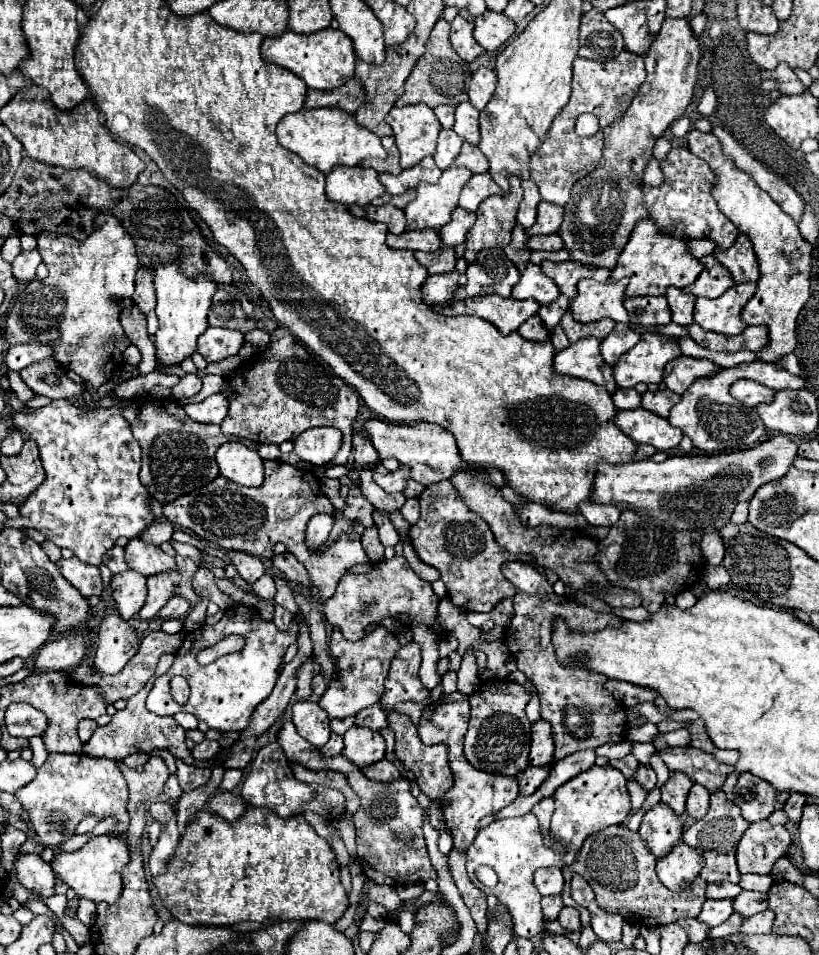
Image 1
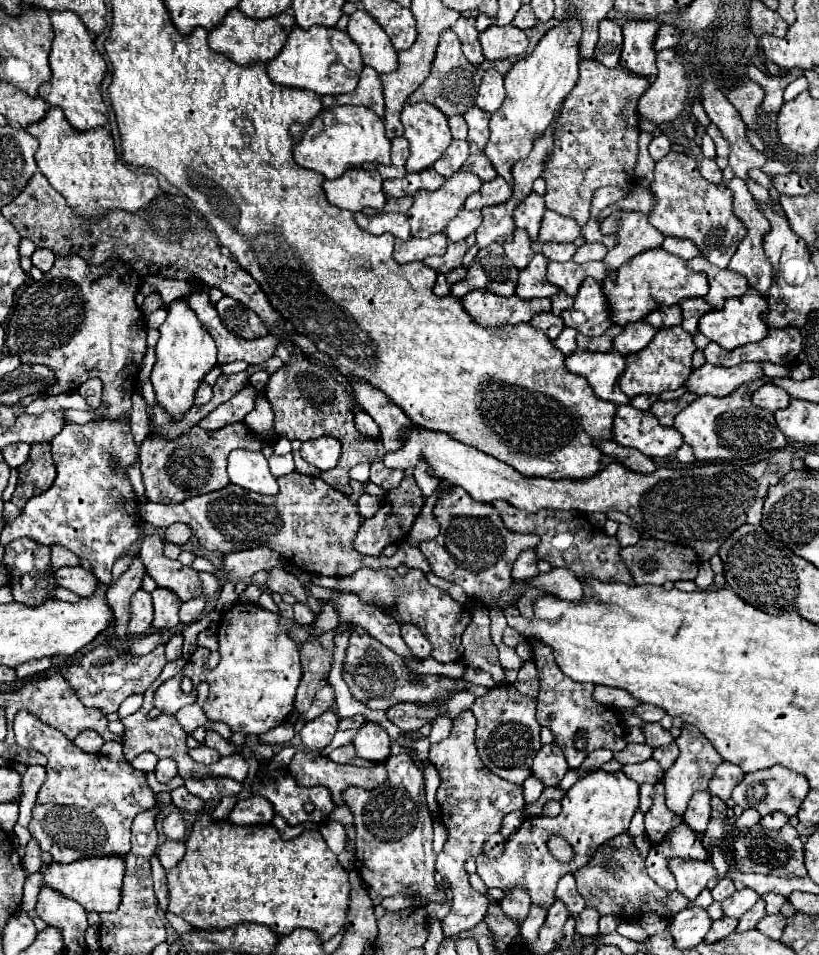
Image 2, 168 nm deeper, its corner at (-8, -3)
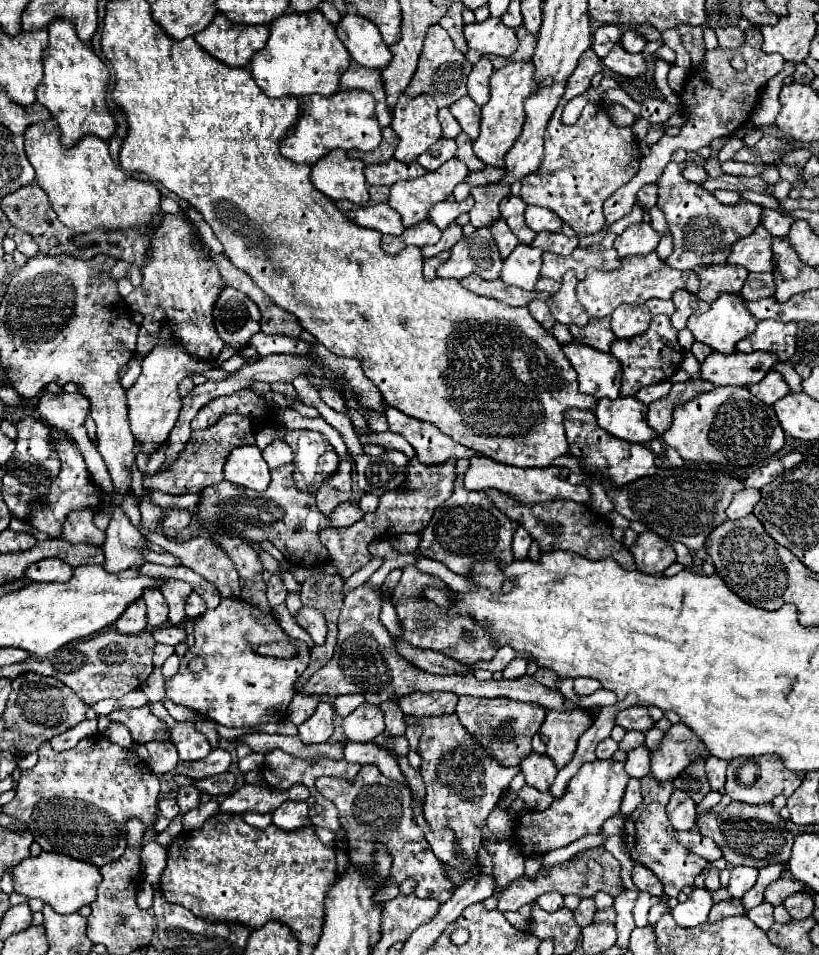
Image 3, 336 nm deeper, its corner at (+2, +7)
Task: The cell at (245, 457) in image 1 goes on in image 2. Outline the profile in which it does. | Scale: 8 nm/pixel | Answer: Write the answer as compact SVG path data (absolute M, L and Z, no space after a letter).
M245 449L231 451L227 473L231 483L243 489L249 489L261 495L277 495L279 491L277 479L271 475L263 453L251 453Z

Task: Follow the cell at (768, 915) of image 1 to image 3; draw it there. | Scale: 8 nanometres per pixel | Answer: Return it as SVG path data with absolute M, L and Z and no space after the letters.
M761 903L761 905L753 907L751 911L747 911L747 917L749 917L757 927L761 927L763 931L769 931L771 925L775 923L775 919L773 919L773 907L771 907L769 903Z

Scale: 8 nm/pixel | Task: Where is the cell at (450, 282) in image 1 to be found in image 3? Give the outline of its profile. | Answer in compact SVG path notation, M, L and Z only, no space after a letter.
M443 251L439 253L439 255L435 255L435 257L431 257L431 259L427 259L425 261L425 279L427 281L433 281L437 275L435 275L435 271L437 271L437 267L441 265L441 263L448 260L450 257L449 251Z

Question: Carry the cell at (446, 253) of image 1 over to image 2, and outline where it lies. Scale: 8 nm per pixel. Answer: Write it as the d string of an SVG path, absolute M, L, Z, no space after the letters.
M461 241L461 243L449 243L445 255L433 257L433 259L425 259L425 263L429 267L433 267L437 273L447 273L447 271L451 271L455 267L461 267L461 259L463 259L465 251L467 251L465 241Z

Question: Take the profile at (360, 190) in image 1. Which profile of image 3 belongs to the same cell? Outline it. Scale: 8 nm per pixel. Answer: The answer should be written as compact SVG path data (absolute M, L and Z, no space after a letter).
M333 149L311 167L311 183L333 201L349 199L351 203L365 205L369 201L365 163L349 159L343 149Z

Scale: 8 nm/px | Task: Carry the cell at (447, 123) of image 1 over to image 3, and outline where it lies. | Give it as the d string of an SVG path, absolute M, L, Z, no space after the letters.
M439 109L439 123L441 123L441 127L443 127L443 135L445 135L445 137L455 139L455 137L459 135L459 131L461 131L457 119L451 115L449 109Z

